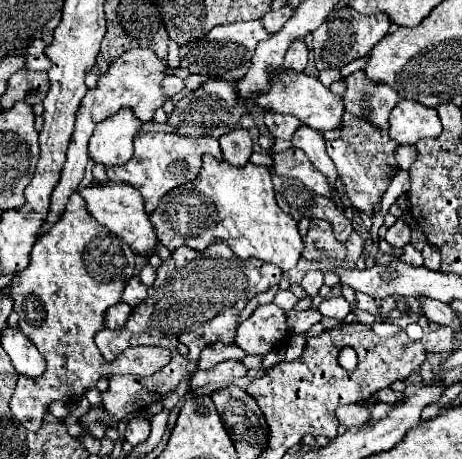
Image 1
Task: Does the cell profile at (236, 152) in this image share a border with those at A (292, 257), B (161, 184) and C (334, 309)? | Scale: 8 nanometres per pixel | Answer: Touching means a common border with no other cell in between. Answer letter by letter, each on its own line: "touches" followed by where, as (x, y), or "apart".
A: touches (236, 166)
B: touches (221, 150)
C: apart

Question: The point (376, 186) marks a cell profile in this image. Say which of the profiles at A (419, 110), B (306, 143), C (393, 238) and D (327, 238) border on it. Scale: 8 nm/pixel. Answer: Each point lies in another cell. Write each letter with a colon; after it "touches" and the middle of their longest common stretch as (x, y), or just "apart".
A: touches (392, 138)
B: touches (331, 159)
C: apart
D: apart

